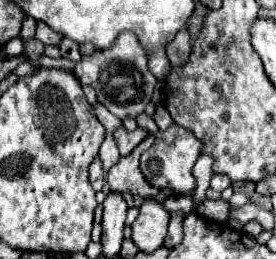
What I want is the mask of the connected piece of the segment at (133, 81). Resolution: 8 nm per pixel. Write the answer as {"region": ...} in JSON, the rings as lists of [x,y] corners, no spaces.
{"region":[[[119,34],[111,50],[97,50],[93,56],[83,56],[73,74],[79,80],[89,80],[87,84],[95,88],[97,100],[119,120],[137,118],[151,100],[153,88],[157,84],[155,76],[147,70],[147,54],[143,54],[143,48],[139,42],[135,42],[133,34]]]}

